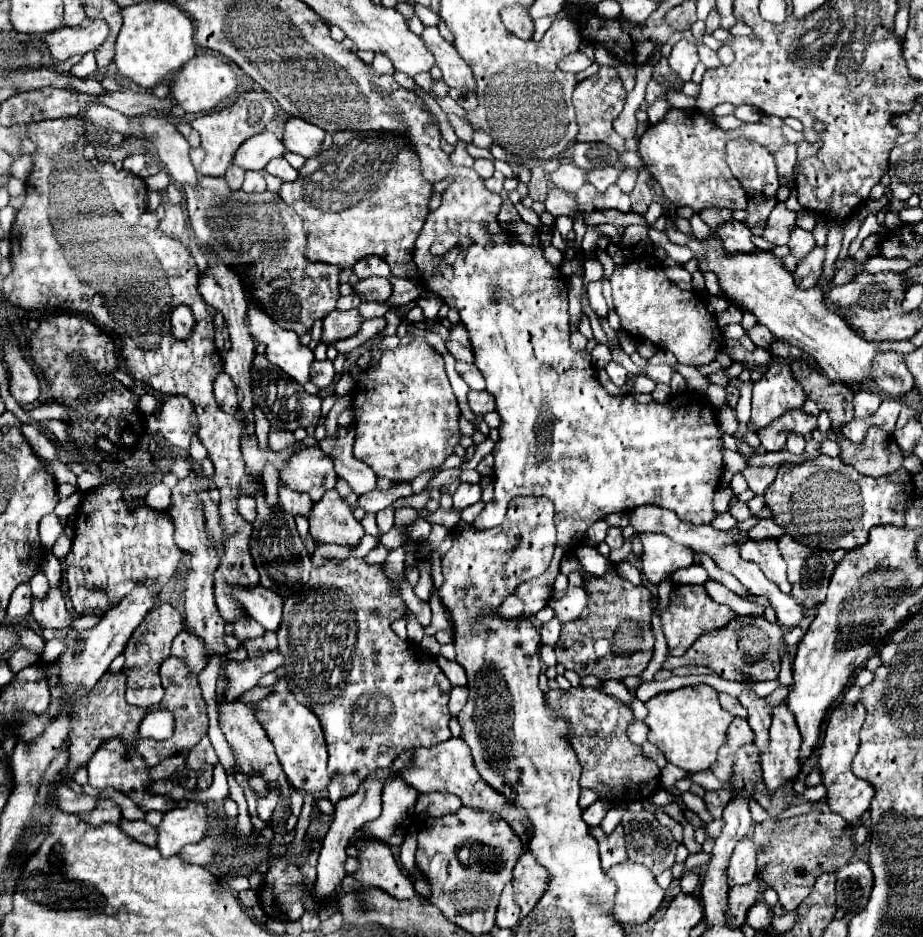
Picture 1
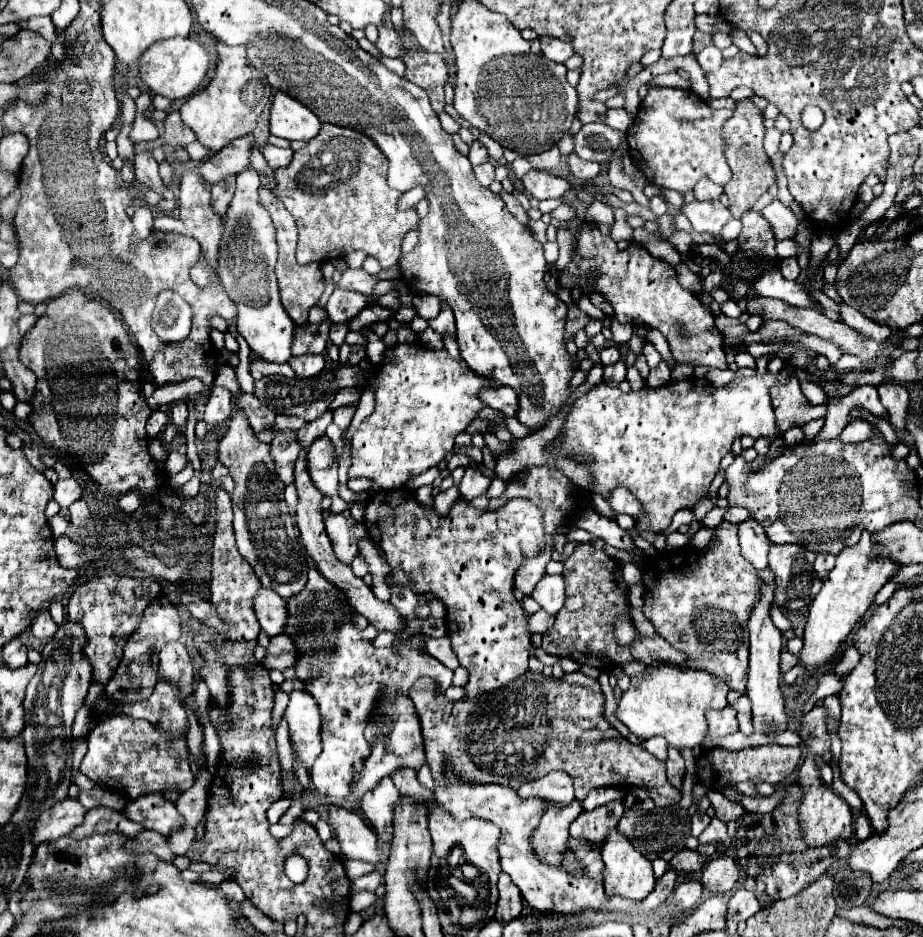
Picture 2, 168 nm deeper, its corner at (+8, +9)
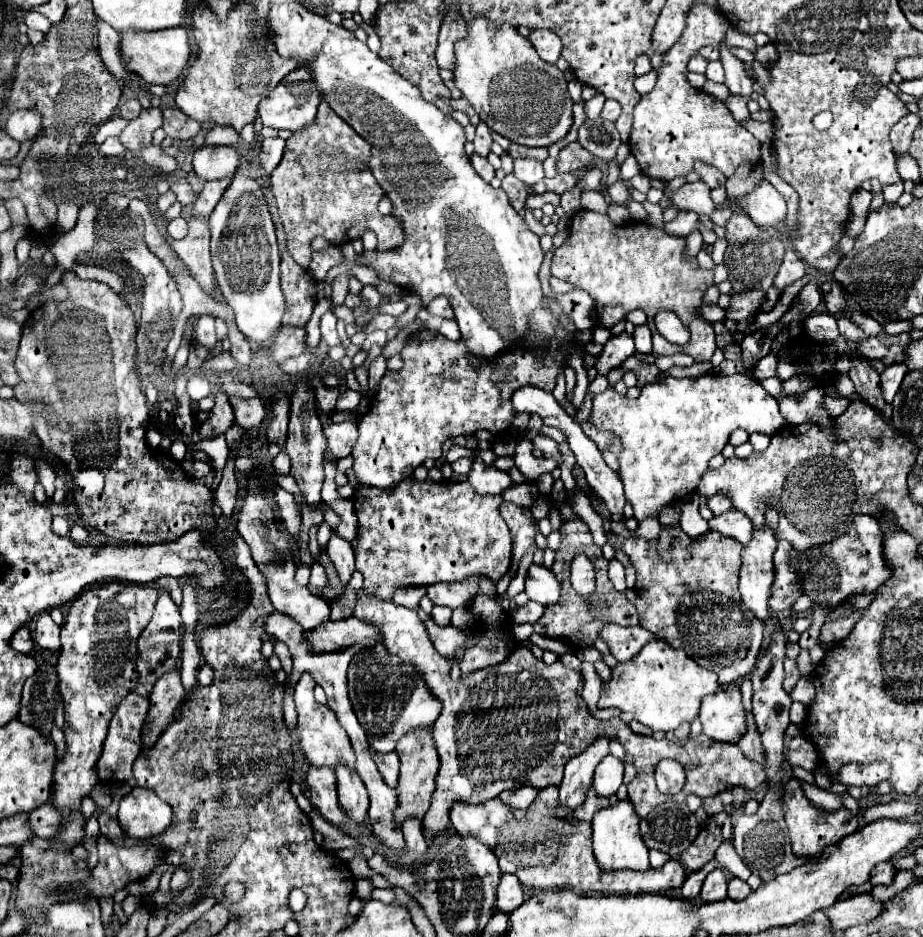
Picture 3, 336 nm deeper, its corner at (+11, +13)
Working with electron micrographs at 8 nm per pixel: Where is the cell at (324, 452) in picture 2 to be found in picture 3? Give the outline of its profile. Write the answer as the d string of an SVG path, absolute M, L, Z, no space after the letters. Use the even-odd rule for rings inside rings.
M344 421L344 423L330 423L324 427L324 437L328 441L324 457L340 459L350 455L352 443L356 441L356 421Z

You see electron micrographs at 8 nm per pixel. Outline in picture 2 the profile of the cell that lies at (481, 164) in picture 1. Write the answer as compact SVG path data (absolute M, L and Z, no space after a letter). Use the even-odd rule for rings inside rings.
M473 141L473 145L471 145L471 151L469 151L469 161L473 163L473 165L481 165L481 163L485 163L487 159L489 159L489 155L487 155L487 149L485 149L485 145L481 143L481 141Z

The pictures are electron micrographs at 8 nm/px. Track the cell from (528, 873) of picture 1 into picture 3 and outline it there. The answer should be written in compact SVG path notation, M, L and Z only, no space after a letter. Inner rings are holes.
M600 737L596 739L586 751L582 751L576 759L570 759L566 763L564 779L560 783L560 807L568 807L570 811L576 811L584 799L588 789L592 787L592 775L596 765L606 757L608 751L608 739Z

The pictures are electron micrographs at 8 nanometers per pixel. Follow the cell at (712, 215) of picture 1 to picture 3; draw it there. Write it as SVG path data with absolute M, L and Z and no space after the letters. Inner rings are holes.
M696 163L696 171L698 171L698 175L700 175L700 181L704 181L710 189L720 187L720 185L726 183L726 177L720 175L720 171L716 171L714 167L708 167L708 165L704 165L704 163Z

